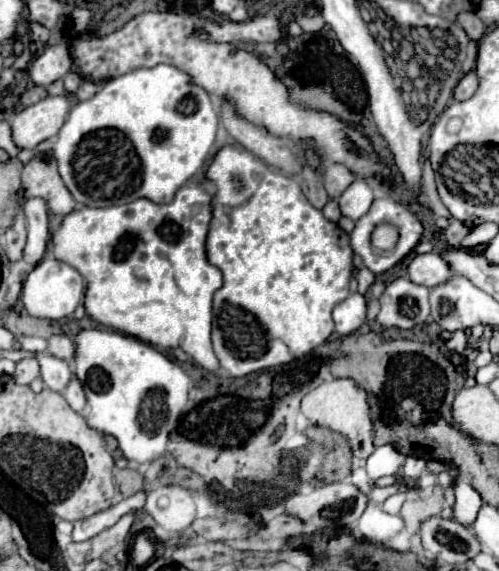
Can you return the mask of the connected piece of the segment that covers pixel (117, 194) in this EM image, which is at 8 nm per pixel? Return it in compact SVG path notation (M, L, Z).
M155 65L109 79L91 99L79 101L51 147L65 187L83 207L111 207L131 203L139 197L151 199L153 203L169 203L175 191L203 167L215 143L217 127L219 115L211 95L199 89L199 85L193 85L189 73L171 65Z

